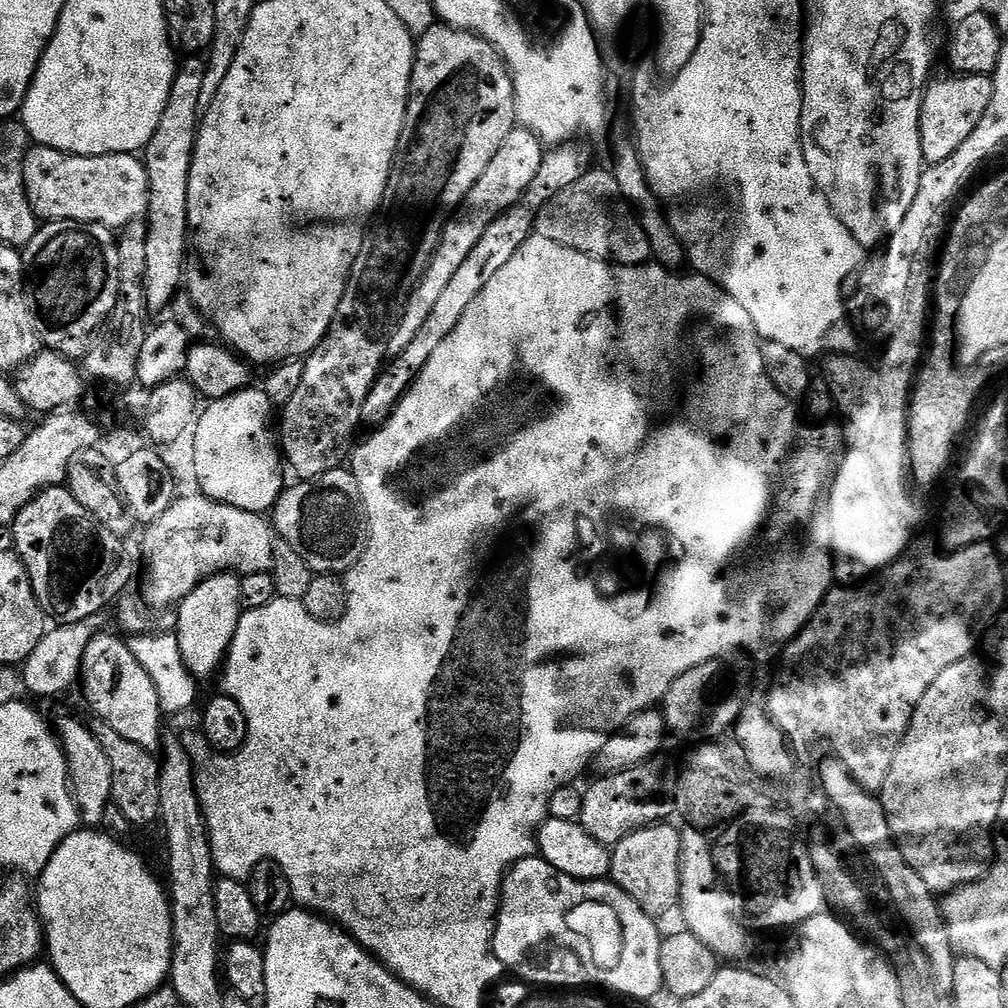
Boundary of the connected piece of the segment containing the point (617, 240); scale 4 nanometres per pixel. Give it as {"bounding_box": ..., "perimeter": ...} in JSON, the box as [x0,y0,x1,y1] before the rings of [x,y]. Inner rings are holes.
{"bounding_box":[535,170,652,266],"perimeter":[[[608,170],[588,171],[582,178],[578,178],[578,182],[574,182],[574,186],[566,186],[566,190],[558,194],[558,198],[544,205],[536,219],[535,235],[550,242],[558,242],[562,246],[570,246],[570,250],[578,250],[590,258],[607,260],[614,264],[634,266],[635,264],[647,264],[652,260],[650,242],[646,242],[646,234],[640,225],[640,218],[632,211],[622,190],[618,190],[618,182]]]}

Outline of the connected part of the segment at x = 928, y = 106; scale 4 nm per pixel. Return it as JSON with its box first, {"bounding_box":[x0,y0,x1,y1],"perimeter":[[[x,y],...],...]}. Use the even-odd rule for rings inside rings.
{"bounding_box":[920,76,992,165],"perimeter":[[[987,76],[951,77],[953,80],[929,79],[920,106],[920,138],[922,144],[922,158],[925,165],[946,162],[970,133],[978,127],[982,114],[986,114],[986,106],[990,106],[992,93],[992,78]]]}

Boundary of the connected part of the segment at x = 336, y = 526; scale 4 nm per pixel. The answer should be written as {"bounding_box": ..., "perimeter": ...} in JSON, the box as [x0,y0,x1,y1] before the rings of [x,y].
{"bounding_box":[270,466,366,574],"perimeter":[[[341,466],[322,474],[313,480],[301,480],[285,487],[276,499],[275,508],[271,509],[270,520],[274,532],[281,540],[285,540],[298,553],[302,562],[312,568],[316,574],[344,574],[353,568],[358,558],[364,553],[366,543],[366,517],[360,502],[360,487],[351,471]]]}

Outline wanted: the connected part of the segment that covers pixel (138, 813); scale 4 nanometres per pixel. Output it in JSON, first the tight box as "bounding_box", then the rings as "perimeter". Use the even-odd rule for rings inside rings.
{"bounding_box":[90,719,160,829],"perimeter":[[[93,719],[90,727],[98,738],[102,750],[106,750],[106,758],[110,758],[112,803],[116,804],[122,814],[126,816],[133,829],[148,828],[152,823],[155,825],[160,818],[160,799],[158,798],[160,766],[157,757],[145,748],[134,746],[134,742],[127,741],[114,730],[110,730],[110,726],[106,726],[106,722]]]}

